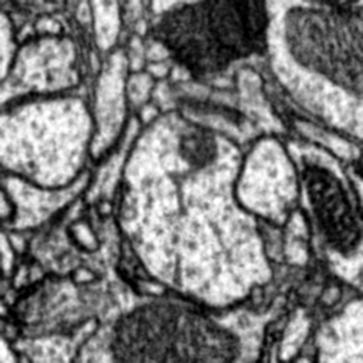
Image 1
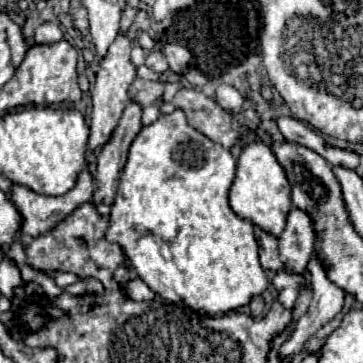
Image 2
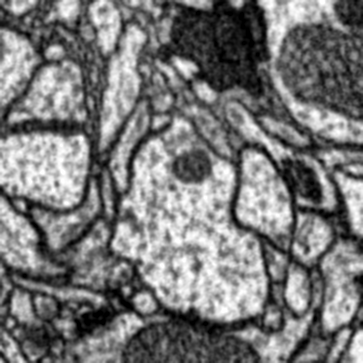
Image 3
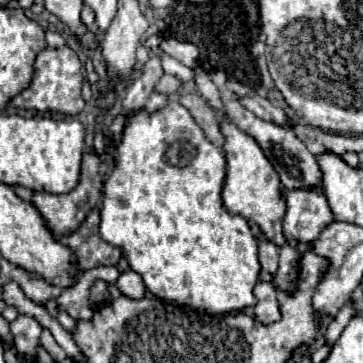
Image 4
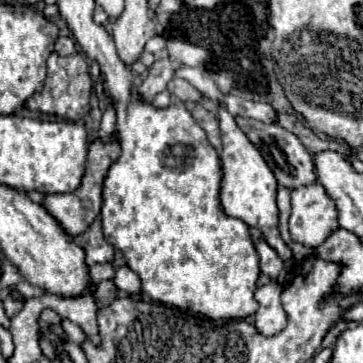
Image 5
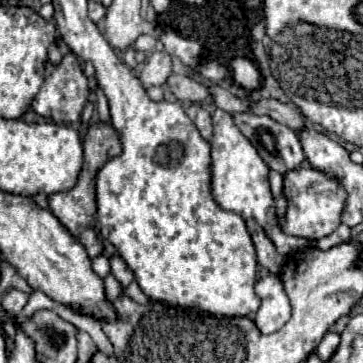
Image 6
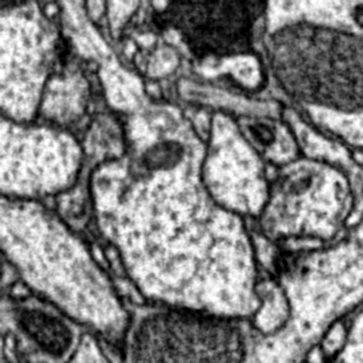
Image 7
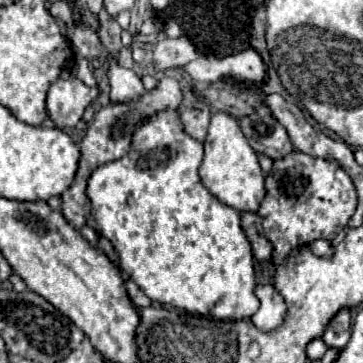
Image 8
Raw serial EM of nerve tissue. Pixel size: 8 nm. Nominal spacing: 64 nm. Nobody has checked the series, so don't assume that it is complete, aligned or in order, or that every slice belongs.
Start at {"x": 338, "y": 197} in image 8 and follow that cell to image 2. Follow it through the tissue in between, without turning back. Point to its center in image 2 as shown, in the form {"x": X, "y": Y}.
{"x": 299, "y": 240}

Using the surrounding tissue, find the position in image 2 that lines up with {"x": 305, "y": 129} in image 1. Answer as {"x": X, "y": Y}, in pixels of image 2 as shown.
{"x": 303, "y": 138}

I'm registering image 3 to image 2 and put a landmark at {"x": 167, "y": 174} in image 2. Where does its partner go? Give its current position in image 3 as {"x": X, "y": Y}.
{"x": 174, "y": 187}

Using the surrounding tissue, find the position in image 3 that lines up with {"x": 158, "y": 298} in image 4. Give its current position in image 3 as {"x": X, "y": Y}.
{"x": 168, "y": 312}

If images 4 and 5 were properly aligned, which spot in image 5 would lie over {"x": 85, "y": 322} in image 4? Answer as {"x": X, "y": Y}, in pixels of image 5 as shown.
{"x": 84, "y": 323}

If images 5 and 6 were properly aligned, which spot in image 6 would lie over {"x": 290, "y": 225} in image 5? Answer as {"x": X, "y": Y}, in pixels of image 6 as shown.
{"x": 288, "y": 218}

